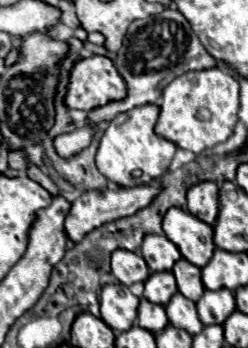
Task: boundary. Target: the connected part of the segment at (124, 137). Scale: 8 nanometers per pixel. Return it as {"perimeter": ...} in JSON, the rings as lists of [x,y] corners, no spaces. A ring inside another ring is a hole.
{"perimeter":[[[142,105],[128,113],[116,115],[106,125],[106,131],[100,139],[100,147],[96,153],[96,167],[108,181],[120,187],[138,187],[138,185],[146,185],[160,179],[168,171],[176,145],[154,133],[156,119],[158,119],[158,107]],[[134,171],[140,171],[140,177],[132,175]]]}

